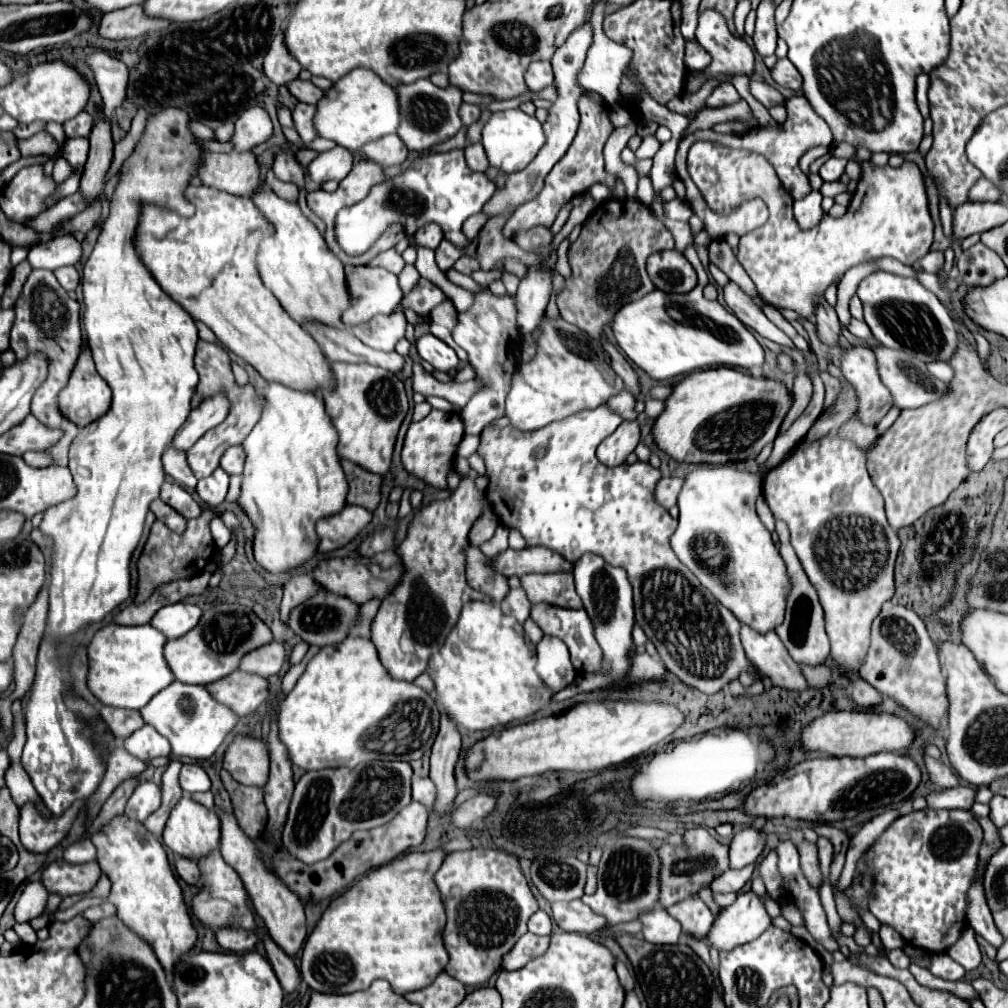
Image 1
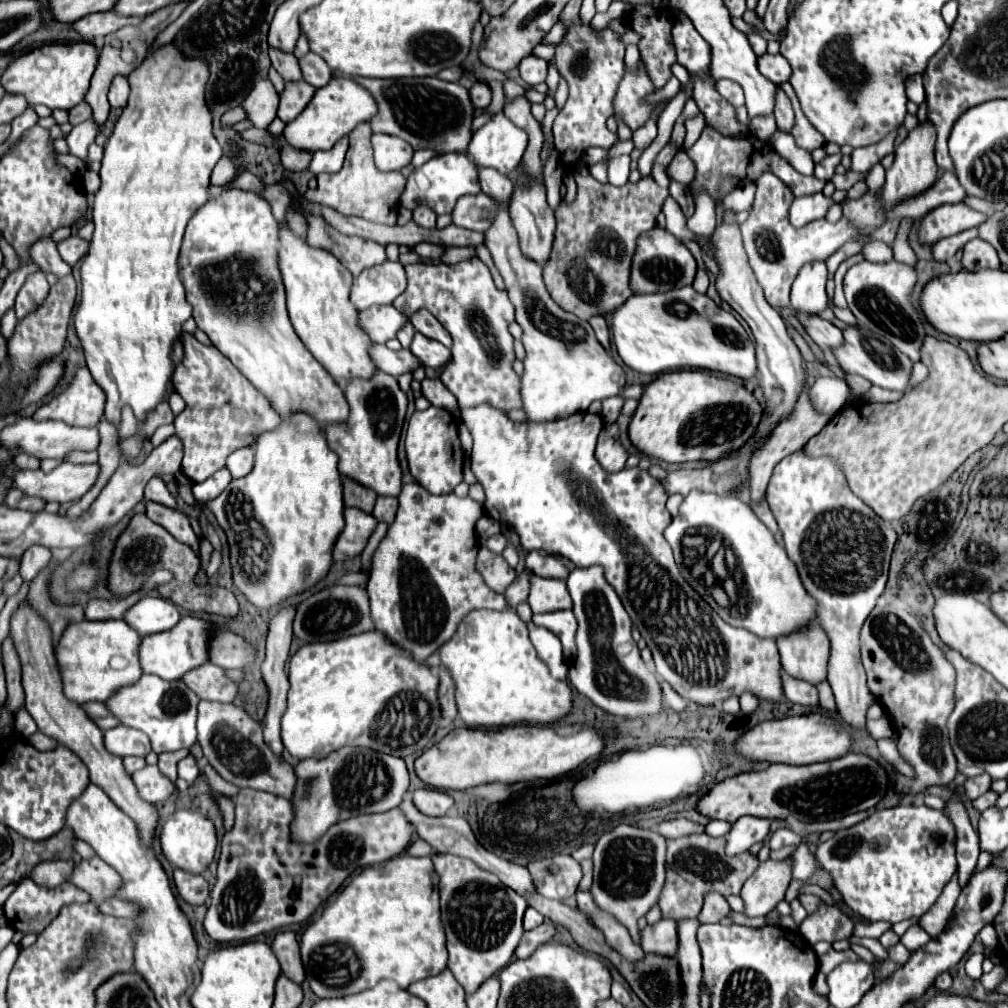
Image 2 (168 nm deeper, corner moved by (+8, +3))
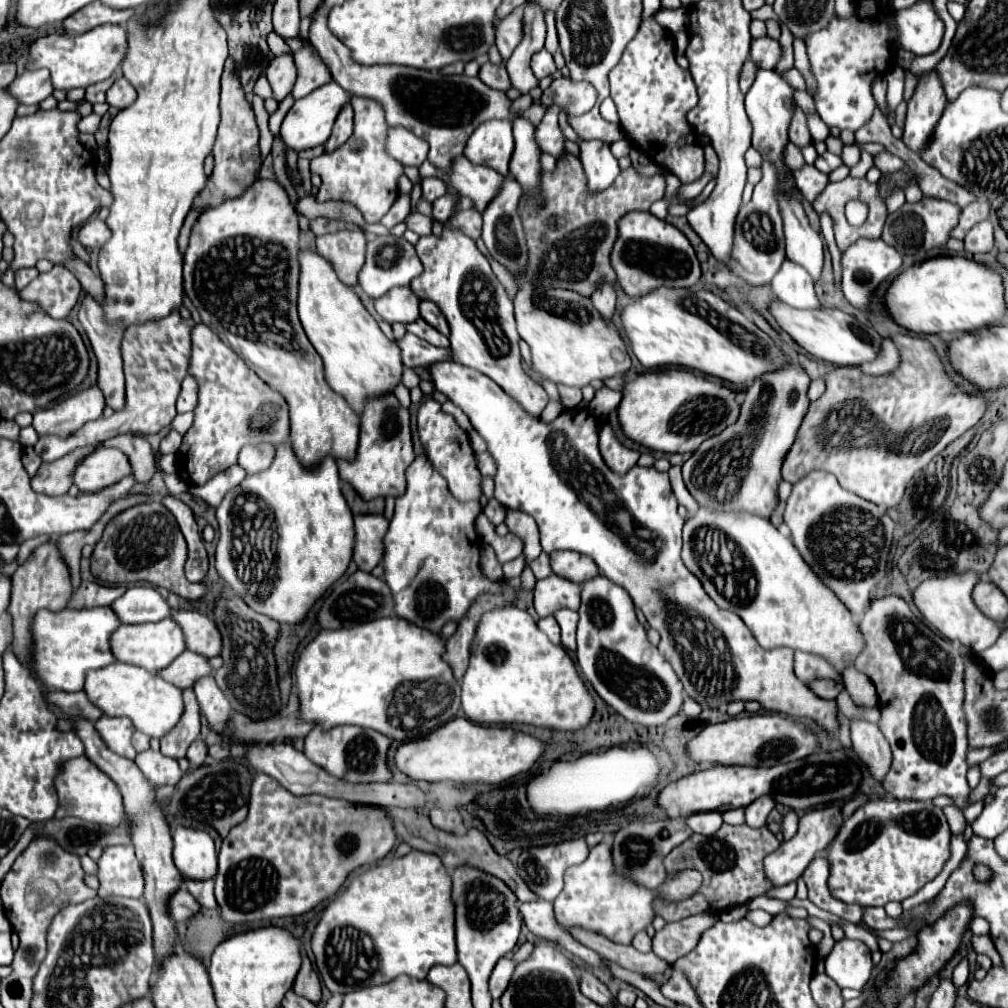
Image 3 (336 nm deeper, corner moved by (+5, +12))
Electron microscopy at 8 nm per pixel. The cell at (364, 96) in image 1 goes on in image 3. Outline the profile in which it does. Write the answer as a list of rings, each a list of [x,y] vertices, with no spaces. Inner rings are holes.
[[[335,81],[315,89],[311,95],[299,99],[293,103],[293,107],[289,109],[289,113],[285,115],[283,119],[283,125],[281,125],[281,137],[285,141],[287,147],[295,149],[295,151],[303,151],[303,149],[311,149],[311,147],[317,147],[317,145],[323,145],[329,135],[331,135],[331,129],[335,125],[335,119],[339,115],[339,111],[351,103],[351,93],[341,89],[341,85],[337,85]]]

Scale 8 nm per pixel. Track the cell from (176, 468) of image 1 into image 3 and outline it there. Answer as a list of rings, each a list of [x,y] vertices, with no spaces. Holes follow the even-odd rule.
[[[183,413],[183,415],[177,415],[171,423],[171,429],[175,429],[179,435],[185,435],[187,429],[191,427],[193,423],[193,413]]]

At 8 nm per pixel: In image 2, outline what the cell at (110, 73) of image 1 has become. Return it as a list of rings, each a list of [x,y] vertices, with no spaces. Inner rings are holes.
[[[116,76],[110,92],[108,92],[108,100],[112,108],[124,108],[128,104],[128,96],[130,96],[130,84],[124,76]]]

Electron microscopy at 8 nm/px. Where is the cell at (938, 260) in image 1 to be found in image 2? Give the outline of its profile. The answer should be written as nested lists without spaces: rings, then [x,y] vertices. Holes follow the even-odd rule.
[[[978,228],[964,230],[964,232],[960,232],[960,234],[950,236],[950,238],[942,238],[940,242],[936,242],[936,244],[932,246],[934,260],[938,260],[938,262],[950,260],[950,258],[956,254],[956,250],[960,250],[968,240],[972,240],[972,238],[976,238],[976,236],[978,236]]]

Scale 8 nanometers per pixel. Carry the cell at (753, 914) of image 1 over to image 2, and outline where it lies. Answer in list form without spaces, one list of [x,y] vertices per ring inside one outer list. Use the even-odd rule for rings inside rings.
[[[792,858],[766,860],[742,888],[746,916],[764,916],[784,900],[792,882]]]

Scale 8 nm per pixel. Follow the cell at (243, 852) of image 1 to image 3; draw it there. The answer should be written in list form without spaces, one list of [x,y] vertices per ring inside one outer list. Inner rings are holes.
[[[301,945],[301,959],[303,959],[303,963],[301,963],[301,969],[299,969],[297,977],[295,977],[293,991],[295,991],[297,995],[303,995],[303,997],[311,999],[313,1003],[317,1003],[317,1001],[321,999],[321,985],[319,985],[319,977],[317,977],[317,973],[313,971],[311,961],[309,961],[307,951],[305,951],[303,945]]]

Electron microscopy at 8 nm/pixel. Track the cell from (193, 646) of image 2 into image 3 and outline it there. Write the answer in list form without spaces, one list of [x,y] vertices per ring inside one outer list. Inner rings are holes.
[[[167,617],[157,623],[119,627],[119,631],[115,631],[115,637],[111,637],[111,649],[115,651],[115,657],[119,661],[157,673],[157,671],[169,667],[185,651],[185,637],[183,637],[179,623],[175,623],[171,617]]]

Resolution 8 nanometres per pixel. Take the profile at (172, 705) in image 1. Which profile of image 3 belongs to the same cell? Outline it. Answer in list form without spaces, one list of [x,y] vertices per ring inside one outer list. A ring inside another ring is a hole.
[[[113,663],[103,671],[91,671],[91,675],[87,675],[85,693],[105,715],[129,717],[141,733],[157,739],[165,737],[183,717],[183,689],[167,683],[157,673],[129,663]]]

